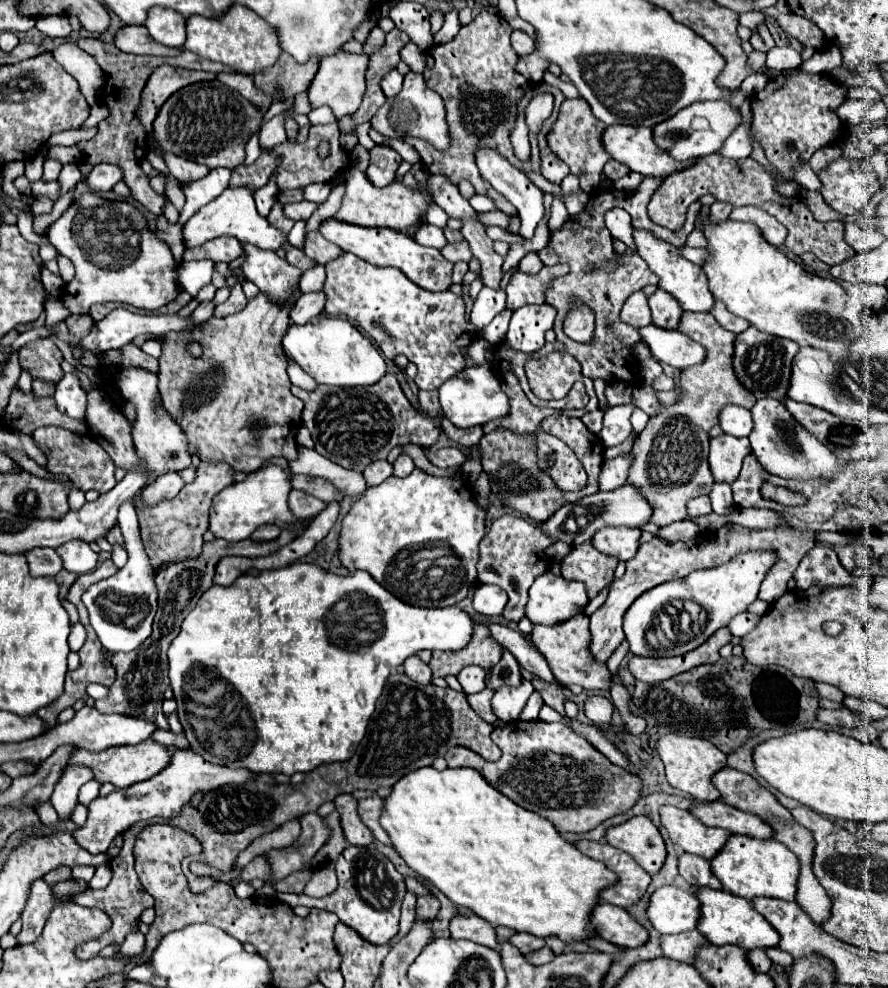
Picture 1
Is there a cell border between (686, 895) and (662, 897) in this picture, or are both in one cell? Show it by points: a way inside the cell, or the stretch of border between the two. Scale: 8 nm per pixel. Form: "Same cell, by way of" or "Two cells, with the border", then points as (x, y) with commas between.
Same cell, by way of (674, 906)

